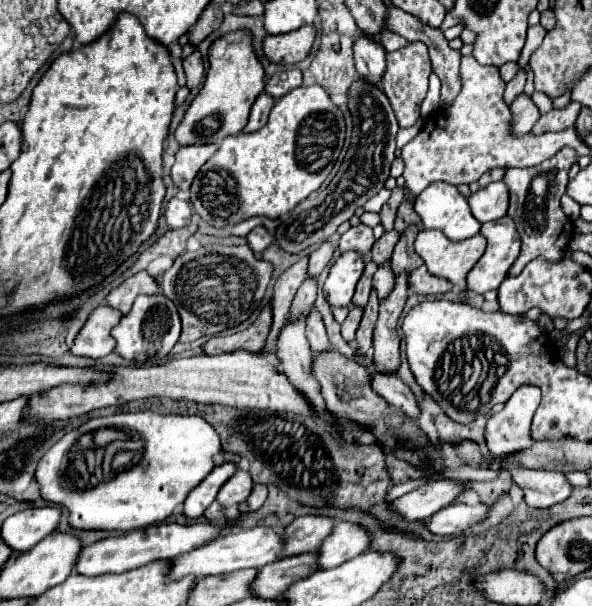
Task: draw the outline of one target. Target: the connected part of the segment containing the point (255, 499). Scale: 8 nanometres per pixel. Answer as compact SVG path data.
M256 483L256 485L254 485L254 489L252 489L252 493L250 493L250 497L248 497L248 501L246 501L246 505L242 503L238 509L240 509L242 513L256 511L256 509L260 509L260 507L264 505L266 497L268 497L268 487L266 487L266 485L262 485L262 483Z

